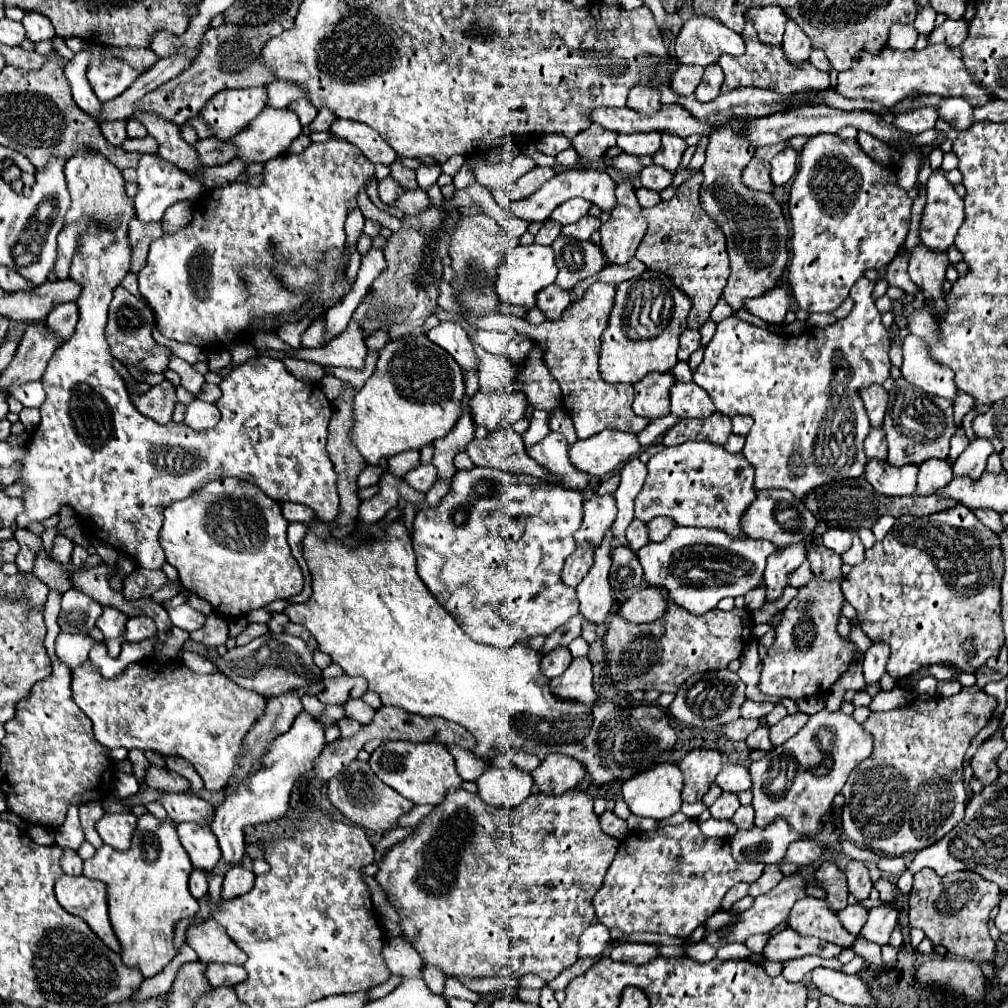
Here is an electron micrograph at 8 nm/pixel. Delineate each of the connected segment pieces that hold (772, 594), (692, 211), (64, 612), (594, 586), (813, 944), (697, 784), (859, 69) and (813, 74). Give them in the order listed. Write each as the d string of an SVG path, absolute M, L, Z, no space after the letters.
M805 544L785 546L781 554L773 554L765 568L765 598L767 602L775 602L783 596L783 590L789 586L789 576L797 566L805 562Z
M697 172L677 188L677 194L669 202L645 208L649 228L635 254L635 258L641 260L649 270L669 276L671 282L691 298L693 308L687 316L687 328L693 330L699 330L709 320L709 314L719 302L729 278L725 236L699 206L701 182L701 172Z
M71 588L61 598L61 612L59 612L59 628L61 632L71 634L87 634L95 628L97 618L101 616L101 604L97 604L87 594Z
M613 534L605 536L605 546L595 550L595 564L593 570L581 580L577 586L577 600L579 600L579 614L601 626L607 620L607 614L613 606L611 586L609 586L609 566L611 566L611 540Z
M785 928L779 934L771 936L771 940L767 942L763 950L763 956L769 960L785 962L785 960L799 958L805 954L815 954L821 958L835 958L839 956L841 950L843 950L841 946L833 946L831 942L825 942L821 938L805 938L797 934L795 930Z
M707 748L691 750L679 762L679 768L685 778L685 786L681 794L683 802L699 802L715 782L715 776L719 774L721 766L723 766L721 752Z
M929 44L919 52L915 50L897 52L887 48L881 50L879 56L861 54L861 58L853 62L851 70L839 74L837 92L847 98L865 98L887 108L895 106L907 96L923 96L923 94L939 94L939 96L957 94L957 96L965 96L965 100L971 106L985 106L989 100L995 98L989 90L981 88L975 82L973 74L967 70L961 58L961 50L949 48L945 44L933 44L933 46Z
M747 22L743 38L745 38L747 52L741 58L729 58L729 54L723 54L721 60L719 60L719 66L725 72L725 82L723 82L721 92L729 92L729 90L735 90L735 88L743 88L743 86L753 86L753 88L775 90L781 96L789 96L789 94L797 94L797 92L805 92L805 90L827 90L829 88L829 76L821 74L809 62L801 68L795 68L785 60L785 54L781 50L781 46L761 44L751 22Z

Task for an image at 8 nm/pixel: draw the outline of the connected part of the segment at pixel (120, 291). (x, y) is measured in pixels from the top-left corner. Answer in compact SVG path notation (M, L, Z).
M117 286L113 292L113 300L109 304L109 322L105 328L105 336L109 342L111 354L117 360L121 360L123 364L127 364L127 362L135 364L143 372L165 372L171 350L155 342L155 338L151 336L153 324L155 324L155 318L153 318L153 312L149 310L149 306L143 300L129 294L123 286Z

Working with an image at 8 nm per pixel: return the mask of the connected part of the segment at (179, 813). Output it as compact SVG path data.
M187 792L187 794L159 794L157 802L167 810L167 816L169 820L173 822L205 822L209 818L215 816L215 808L195 796L193 792Z

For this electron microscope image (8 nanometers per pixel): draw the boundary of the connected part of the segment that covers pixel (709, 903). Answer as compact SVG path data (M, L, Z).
M693 820L677 826L665 826L649 832L629 834L603 880L603 888L595 894L593 906L597 918L607 928L619 928L625 936L635 932L659 932L673 936L689 936L709 916L719 910L719 904L729 888L739 882L755 882L763 874L763 862L735 862L727 838L707 838Z

